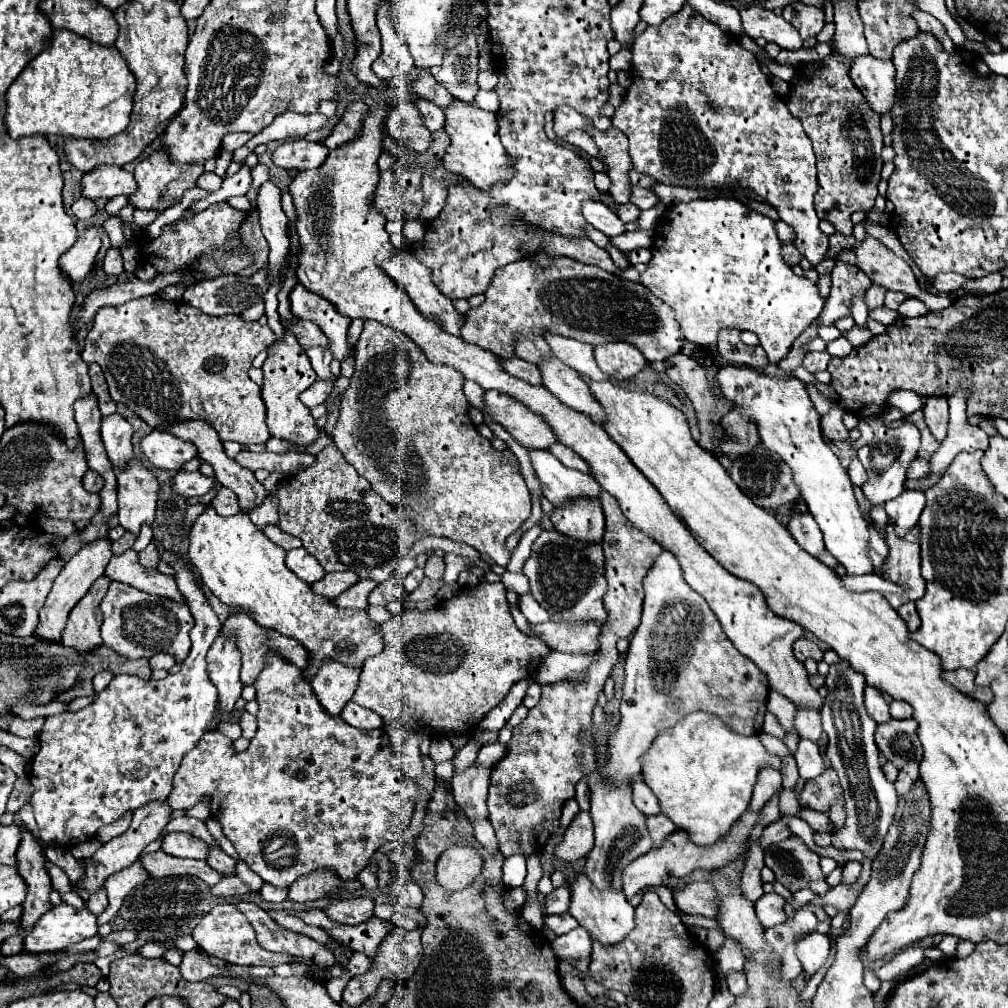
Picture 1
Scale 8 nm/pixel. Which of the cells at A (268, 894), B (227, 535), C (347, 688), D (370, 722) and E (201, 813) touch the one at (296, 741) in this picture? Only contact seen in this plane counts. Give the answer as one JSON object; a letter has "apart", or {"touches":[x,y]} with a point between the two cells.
{"A":{"touches":[275,886]},"B":{"touches":[302,677]},"C":{"touches":[319,702]},"D":{"touches":[358,728]},"E":{"touches":[200,801]}}

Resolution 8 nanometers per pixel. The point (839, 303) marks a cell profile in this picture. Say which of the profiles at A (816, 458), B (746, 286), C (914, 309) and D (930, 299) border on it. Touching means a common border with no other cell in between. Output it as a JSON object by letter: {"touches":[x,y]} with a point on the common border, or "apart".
{"A":"apart","B":{"touches":[822,310]},"C":"apart","D":{"touches":[863,273]}}

